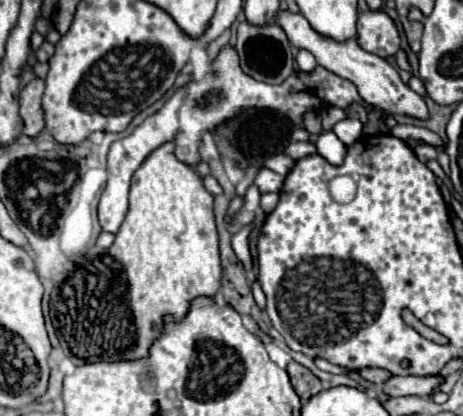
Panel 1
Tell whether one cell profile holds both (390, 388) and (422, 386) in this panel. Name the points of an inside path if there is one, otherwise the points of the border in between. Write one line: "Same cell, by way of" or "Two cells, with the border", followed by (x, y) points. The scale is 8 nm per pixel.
Same cell, by way of (399, 381)

